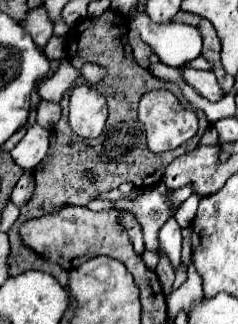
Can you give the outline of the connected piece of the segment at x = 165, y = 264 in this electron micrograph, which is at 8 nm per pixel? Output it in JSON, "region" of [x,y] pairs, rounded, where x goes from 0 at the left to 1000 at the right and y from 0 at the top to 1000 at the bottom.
{"region":[[[693,778],[668,784],[668,815],[660,815],[651,840],[660,840],[660,852],[668,852],[668,864],[676,864],[685,889],[693,889],[693,907],[710,907],[718,901],[718,877],[735,864],[735,833],[727,833],[718,802],[710,802],[710,790]]]}

